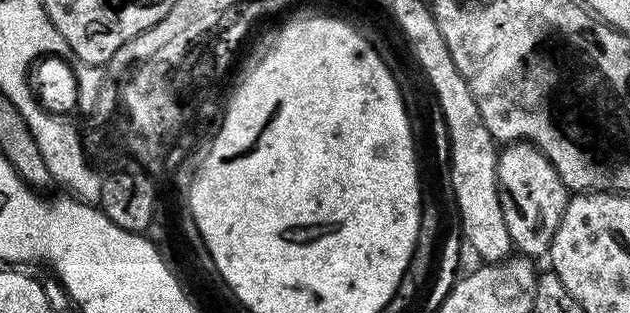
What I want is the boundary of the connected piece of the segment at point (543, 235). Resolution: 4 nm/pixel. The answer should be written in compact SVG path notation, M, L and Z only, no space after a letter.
M508 142L499 149L496 157L496 185L502 206L502 218L506 218L506 230L510 230L513 249L519 255L529 258L547 257L554 234L558 230L558 222L562 222L562 214L570 199L570 190L562 182L558 170L541 154L535 144L527 142Z

